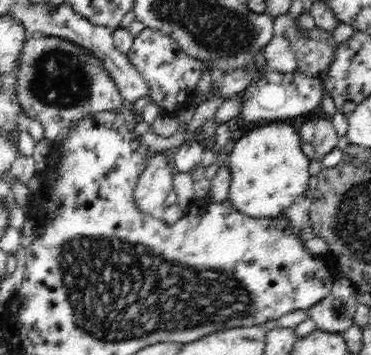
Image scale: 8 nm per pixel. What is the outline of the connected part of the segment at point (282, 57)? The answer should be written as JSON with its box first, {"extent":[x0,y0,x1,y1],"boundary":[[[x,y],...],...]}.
{"extent":[263,32,297,74],"boundary":[[[275,32],[270,42],[263,48],[263,55],[270,72],[286,74],[297,70],[294,51],[288,39],[279,32]]]}

